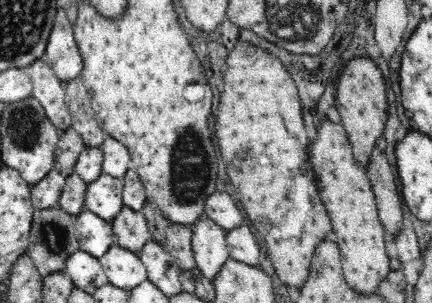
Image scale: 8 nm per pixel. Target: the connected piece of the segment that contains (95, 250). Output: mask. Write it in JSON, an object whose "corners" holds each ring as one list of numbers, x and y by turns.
{"corners":[[86,209,77,216,75,227,79,249,94,257,102,257,116,243,111,223]]}

